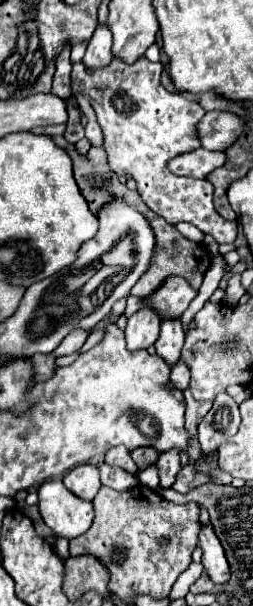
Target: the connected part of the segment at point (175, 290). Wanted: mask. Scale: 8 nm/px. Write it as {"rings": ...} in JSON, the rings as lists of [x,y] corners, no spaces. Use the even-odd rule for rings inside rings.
{"rings":[[[169,276],[167,280],[161,282],[161,288],[157,288],[157,292],[149,296],[149,300],[137,300],[135,296],[129,296],[125,314],[131,316],[139,308],[151,306],[161,318],[177,318],[187,310],[189,302],[195,296],[197,296],[197,290],[193,290],[185,278]]]}

